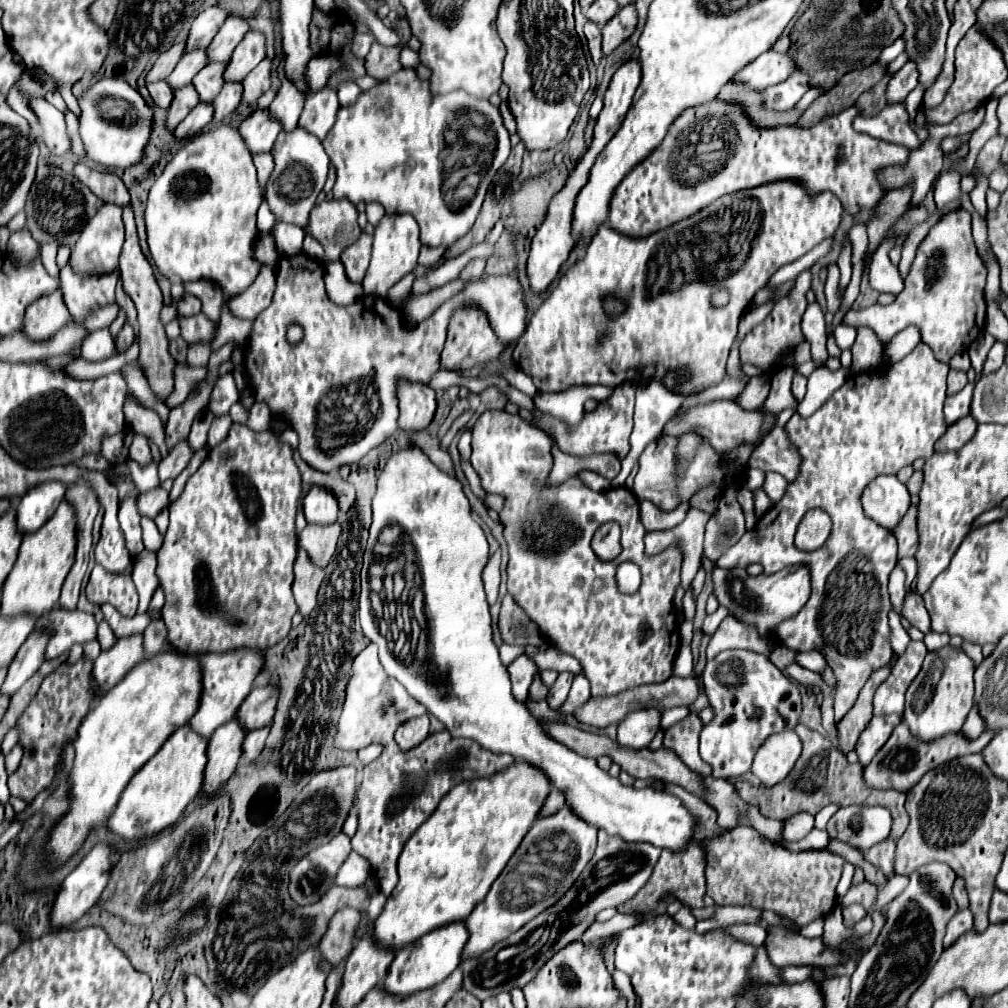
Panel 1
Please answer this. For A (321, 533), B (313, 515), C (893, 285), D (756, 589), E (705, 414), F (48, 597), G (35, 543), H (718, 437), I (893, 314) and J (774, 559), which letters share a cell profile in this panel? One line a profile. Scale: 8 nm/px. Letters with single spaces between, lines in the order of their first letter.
A
B
C
D
E H
F G
I
J

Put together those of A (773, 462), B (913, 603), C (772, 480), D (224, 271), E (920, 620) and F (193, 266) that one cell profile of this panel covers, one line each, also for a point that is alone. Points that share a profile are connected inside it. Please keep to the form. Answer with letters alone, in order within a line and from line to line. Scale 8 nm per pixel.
A
B E
C
D F

